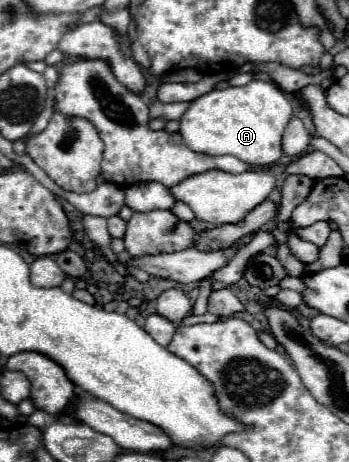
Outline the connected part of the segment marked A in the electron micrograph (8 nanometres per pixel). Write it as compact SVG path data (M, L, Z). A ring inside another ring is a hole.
M254 79L244 87L214 89L192 101L186 113L180 117L180 135L196 153L234 155L248 165L262 167L282 157L280 139L292 115L292 101L280 87Z

